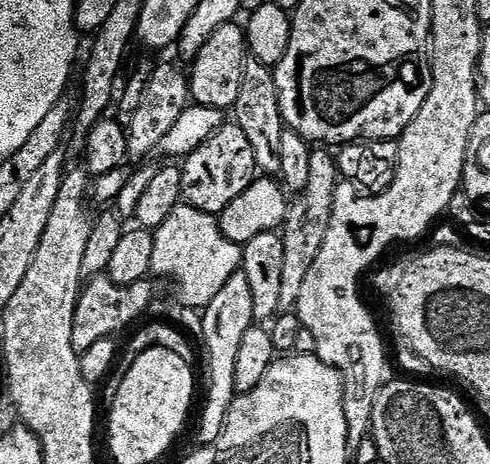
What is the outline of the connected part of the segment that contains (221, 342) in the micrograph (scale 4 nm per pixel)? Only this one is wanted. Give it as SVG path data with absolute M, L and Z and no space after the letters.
M244 272L233 274L228 284L224 284L224 288L216 292L216 297L206 305L201 314L202 342L210 353L210 391L206 394L202 415L198 418L199 447L213 446L224 428L236 397L236 356L240 353L244 332L248 332L248 328L256 322L252 312L252 287L248 284L248 276Z

